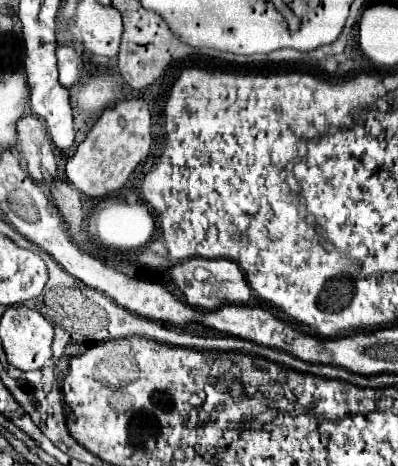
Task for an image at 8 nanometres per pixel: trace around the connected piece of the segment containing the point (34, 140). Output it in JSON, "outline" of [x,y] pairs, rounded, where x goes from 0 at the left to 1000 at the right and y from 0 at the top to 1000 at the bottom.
{"outline":[[[70,245],[45,262],[45,309],[70,348],[70,369],[90,391],[111,391],[111,373],[141,382],[146,339],[136,335],[131,300],[101,253]]]}

